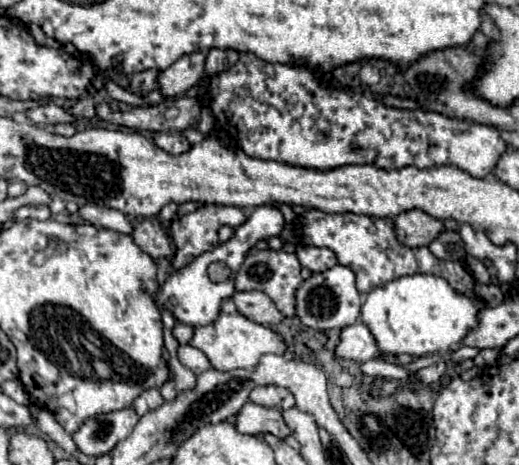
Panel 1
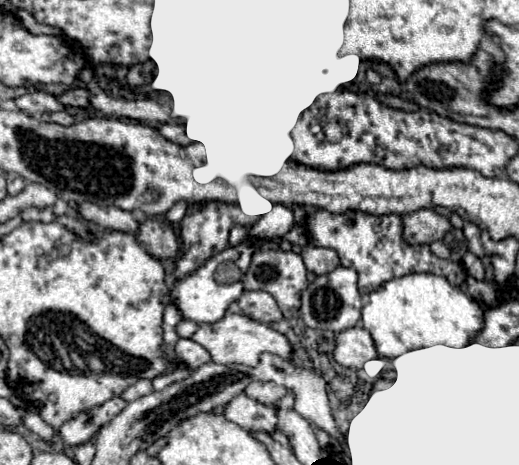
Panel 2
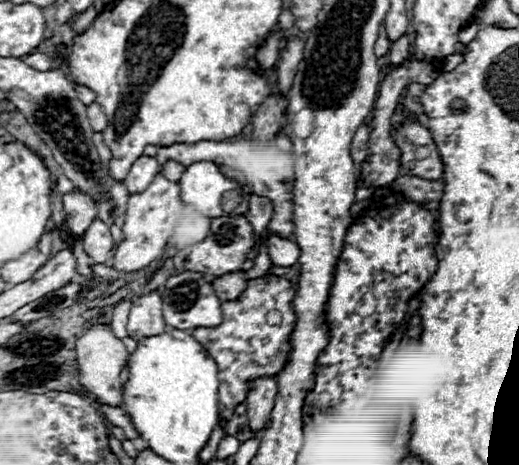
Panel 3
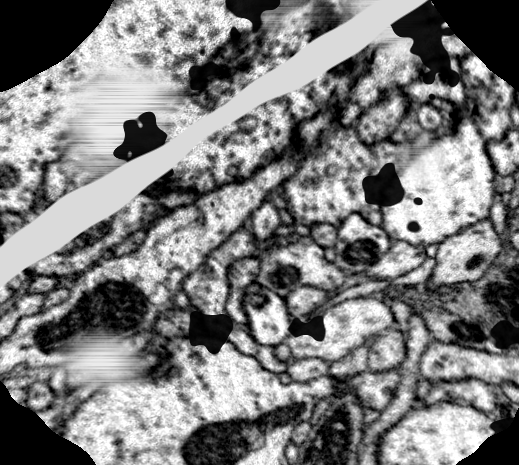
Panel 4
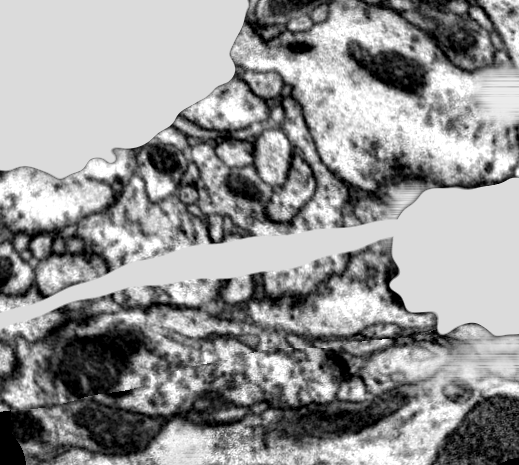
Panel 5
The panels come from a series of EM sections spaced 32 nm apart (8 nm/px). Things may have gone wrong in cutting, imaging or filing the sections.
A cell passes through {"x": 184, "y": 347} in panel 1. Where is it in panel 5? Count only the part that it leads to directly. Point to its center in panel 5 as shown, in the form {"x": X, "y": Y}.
{"x": 268, "y": 84}

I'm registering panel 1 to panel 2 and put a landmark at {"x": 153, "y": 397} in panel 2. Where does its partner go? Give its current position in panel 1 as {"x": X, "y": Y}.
{"x": 165, "y": 411}

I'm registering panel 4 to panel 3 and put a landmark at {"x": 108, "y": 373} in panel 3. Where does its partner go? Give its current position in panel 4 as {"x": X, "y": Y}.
{"x": 472, "y": 239}

